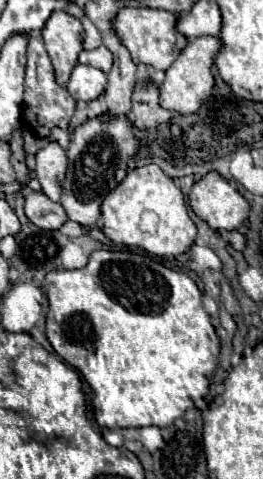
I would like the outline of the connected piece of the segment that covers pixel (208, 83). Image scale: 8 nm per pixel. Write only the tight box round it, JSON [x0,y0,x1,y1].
[160,36,222,114]

